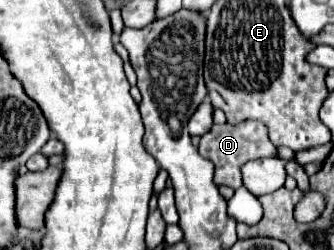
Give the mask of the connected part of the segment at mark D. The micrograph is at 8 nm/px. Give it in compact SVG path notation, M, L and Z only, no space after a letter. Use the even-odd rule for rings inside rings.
M243 121L239 125L231 125L231 123L213 123L213 127L201 137L199 147L197 147L199 155L203 155L205 159L209 159L215 165L215 185L227 185L231 189L241 187L241 167L251 161L251 159L263 159L263 157L277 157L277 147L269 141L267 137L267 127L261 121Z

